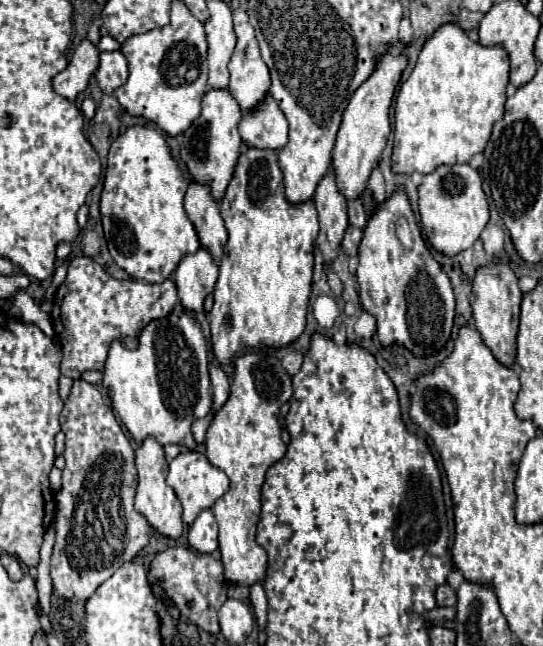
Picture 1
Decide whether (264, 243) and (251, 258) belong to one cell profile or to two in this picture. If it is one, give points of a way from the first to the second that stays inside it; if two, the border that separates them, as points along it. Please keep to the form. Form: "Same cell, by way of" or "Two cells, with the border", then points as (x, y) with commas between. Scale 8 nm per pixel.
Same cell, by way of (259, 262)

